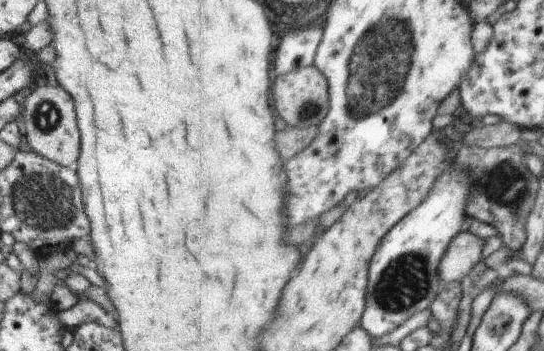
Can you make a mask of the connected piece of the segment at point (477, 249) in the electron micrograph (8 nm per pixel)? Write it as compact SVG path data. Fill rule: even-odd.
M467 231L452 240L447 255L441 262L441 276L446 283L460 282L480 261L486 247L486 238Z

